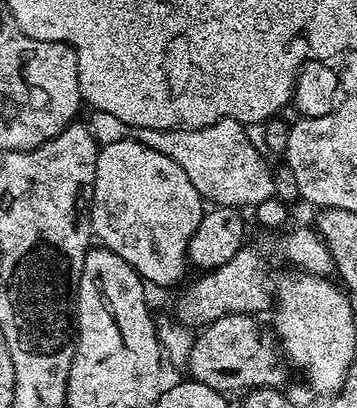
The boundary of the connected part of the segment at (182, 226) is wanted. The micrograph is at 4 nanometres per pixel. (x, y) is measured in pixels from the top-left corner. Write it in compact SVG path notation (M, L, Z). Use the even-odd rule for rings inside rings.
M130 138L115 140L112 144L104 143L102 147L100 147L99 157L97 158L97 170L95 171L95 185L93 186L93 194L91 195L91 231L94 239L98 241L102 247L113 250L113 254L125 258L125 262L129 262L133 266L133 270L138 272L148 285L160 284L163 288L171 288L186 274L187 268L189 269L187 247L193 238L193 234L197 230L197 226L203 221L204 211L205 201L203 197L197 194L193 182L189 182L189 174L185 174L185 170L181 170L181 166L179 166L173 158L161 154L157 150L153 150L149 146L145 146L141 142Z

